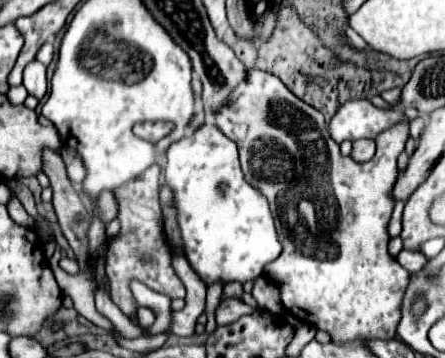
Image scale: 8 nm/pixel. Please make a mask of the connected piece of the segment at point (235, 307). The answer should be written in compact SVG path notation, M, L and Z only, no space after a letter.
M225 300L219 304L219 308L215 310L215 320L217 324L231 324L235 322L237 318L241 318L243 314L251 314L255 312L255 308L247 306L245 302L239 302L239 300Z

